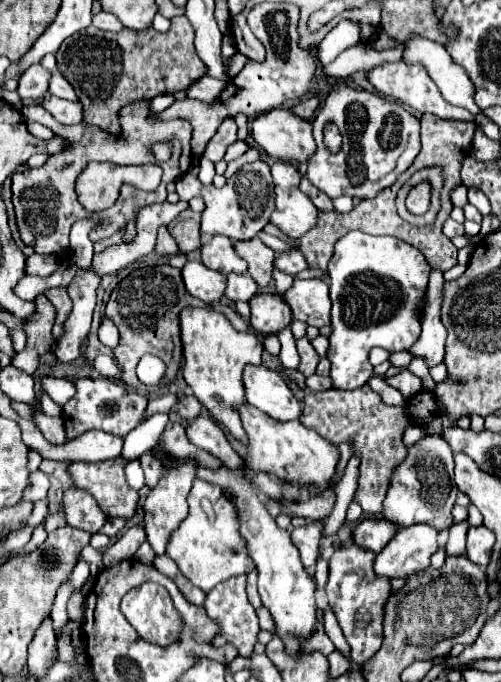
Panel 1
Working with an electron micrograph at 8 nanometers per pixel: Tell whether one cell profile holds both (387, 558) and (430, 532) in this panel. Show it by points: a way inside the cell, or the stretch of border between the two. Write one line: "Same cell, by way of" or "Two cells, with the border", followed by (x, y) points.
Same cell, by way of (407, 547)

